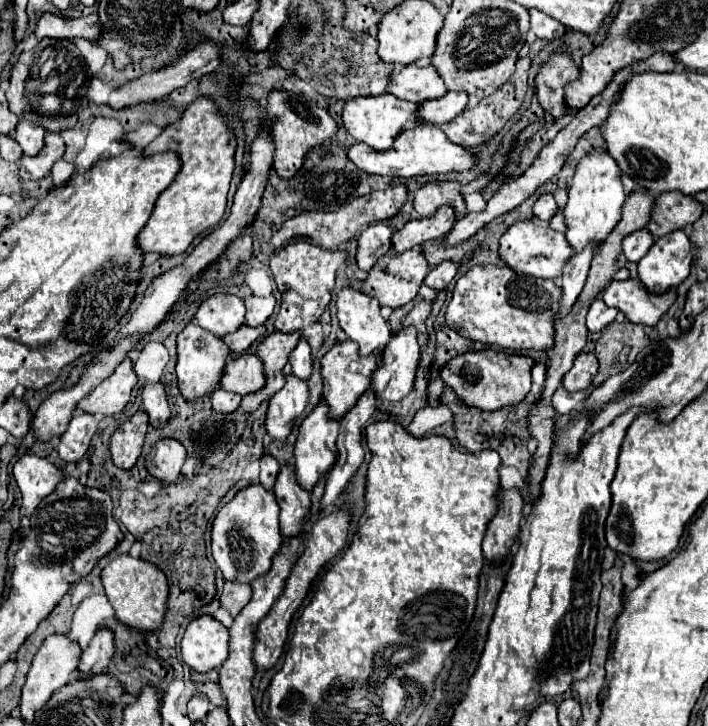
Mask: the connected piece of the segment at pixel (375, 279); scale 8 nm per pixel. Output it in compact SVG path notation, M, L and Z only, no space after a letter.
M410 249L402 255L384 255L378 259L378 263L370 269L368 279L364 281L364 293L372 295L380 305L388 305L392 309L406 305L408 301L412 301L418 293L418 287L422 285L424 277L428 275L428 261L424 259L424 255L416 249Z

